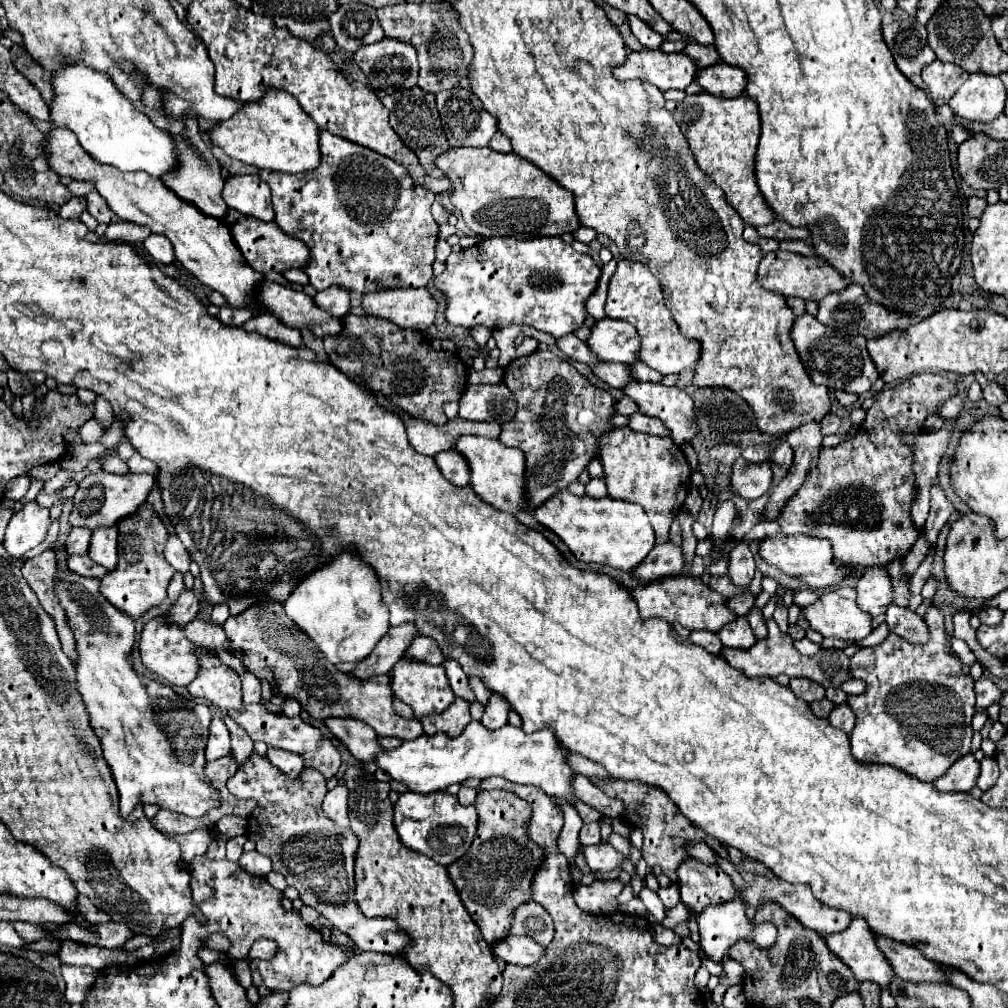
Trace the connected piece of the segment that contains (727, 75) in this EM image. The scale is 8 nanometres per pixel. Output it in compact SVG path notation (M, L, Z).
M717 62L709 68L697 72L695 80L701 84L705 92L719 98L737 98L743 94L747 86L747 76L741 68Z

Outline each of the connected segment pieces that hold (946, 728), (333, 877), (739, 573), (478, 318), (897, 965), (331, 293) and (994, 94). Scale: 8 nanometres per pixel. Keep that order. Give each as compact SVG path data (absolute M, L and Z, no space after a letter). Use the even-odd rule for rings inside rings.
M929 606L925 624L929 628L929 642L925 644L909 642L897 634L889 634L879 646L859 648L851 656L851 678L863 680L867 688L859 696L847 696L847 704L855 714L855 728L849 734L853 758L857 758L859 762L889 764L923 782L933 782L955 760L971 752L971 718L975 714L975 692L973 678L963 674L961 662L951 650L951 644L947 640L949 634L945 632L945 618L937 606ZM921 730L943 730L943 746Z
M251 754L251 758L239 766L237 774L227 780L227 788L237 792L239 798L257 800L257 810L249 818L247 834L255 840L257 852L271 858L273 870L281 872L287 878L287 884L297 888L305 906L311 906L325 916L329 926L347 934L359 950L399 954L407 946L409 938L397 928L395 920L367 918L355 906L353 864L357 838L349 828L339 830L323 816L321 802L327 794L327 786L319 772L303 768L299 778L289 778L275 768L267 756Z
M743 540L743 542L739 542L729 552L729 570L727 570L727 576L731 578L733 586L737 586L737 588L749 586L751 580L753 580L753 572L755 572L753 554L751 554L747 544L749 544L749 540Z
M511 236L505 238L487 238L485 242L477 242L475 246L451 252L445 260L445 270L433 278L435 288L441 290L447 298L445 320L451 326L473 328L477 324L495 330L497 326L509 324L527 324L541 332L549 332L555 338L571 334L585 322L587 310L585 300L593 294L597 286L601 268L591 260L591 256L575 252L571 244L561 238L535 238L535 240L515 240Z
M875 936L875 942L899 978L915 982L947 982L943 976L945 972L935 962L917 952L917 948L887 940L885 936Z
M327 288L315 294L313 298L315 306L319 306L321 310L329 312L335 318L341 318L349 312L349 290L343 288Z
M971 74L969 80L949 100L949 108L967 120L991 122L1005 108L1003 82L987 74Z

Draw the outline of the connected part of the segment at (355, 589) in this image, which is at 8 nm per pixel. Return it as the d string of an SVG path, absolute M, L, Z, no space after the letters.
M349 550L333 558L323 568L311 572L289 596L285 614L333 664L359 662L367 658L389 630L389 610L381 600L377 574Z

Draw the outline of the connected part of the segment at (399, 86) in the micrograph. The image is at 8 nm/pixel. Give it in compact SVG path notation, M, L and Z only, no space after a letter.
M383 38L375 44L359 48L353 54L353 60L363 70L363 74L367 76L373 90L391 94L391 92L397 92L397 90L407 90L407 88L417 86L419 66L417 66L415 48L411 44L405 44L405 42L399 42L399 40L393 40L393 38Z

